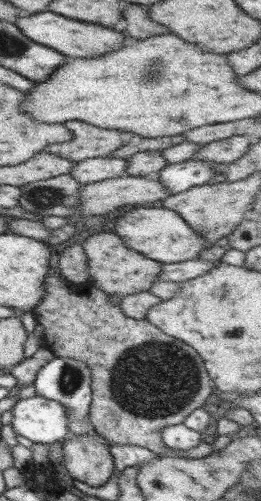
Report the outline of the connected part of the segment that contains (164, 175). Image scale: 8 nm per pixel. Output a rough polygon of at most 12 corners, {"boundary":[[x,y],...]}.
{"boundary":[[212,163],[167,164],[154,176],[173,195],[205,184]]}

